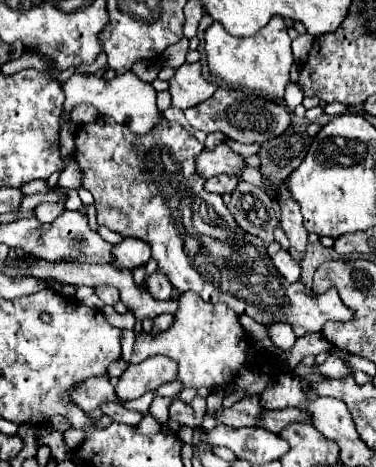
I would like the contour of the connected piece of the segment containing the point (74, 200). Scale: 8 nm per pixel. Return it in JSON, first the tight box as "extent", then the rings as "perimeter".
{"extent":[57,186,83,210],"perimeter":[[[57,186],[57,190],[61,193],[67,194],[68,196],[65,203],[66,209],[78,210],[79,208],[81,208],[81,206],[83,206],[77,190],[65,190],[65,188],[61,188],[60,186]]]}

